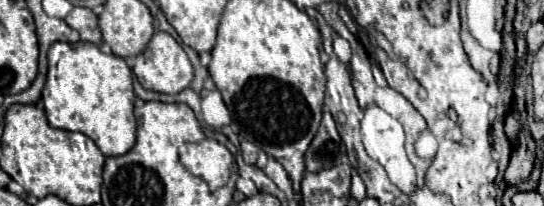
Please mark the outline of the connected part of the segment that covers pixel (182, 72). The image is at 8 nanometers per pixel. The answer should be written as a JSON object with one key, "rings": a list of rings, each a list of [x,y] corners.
{"rings":[[[157,31],[151,37],[151,41],[147,43],[145,51],[141,51],[135,57],[133,73],[139,79],[139,83],[143,85],[143,89],[151,89],[151,91],[159,91],[159,93],[171,93],[171,95],[187,89],[189,83],[193,81],[193,65],[191,65],[187,53],[175,41],[175,37],[171,37],[169,33],[163,33],[163,31]]]}

